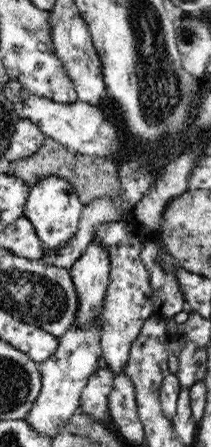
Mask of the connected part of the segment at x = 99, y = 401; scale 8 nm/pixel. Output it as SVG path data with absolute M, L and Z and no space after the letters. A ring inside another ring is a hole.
M108 367L98 368L98 371L88 378L88 384L83 389L79 400L81 412L90 415L97 421L105 422L111 430L117 430L117 428L112 422L112 415L108 413L108 394L112 392L116 375Z

